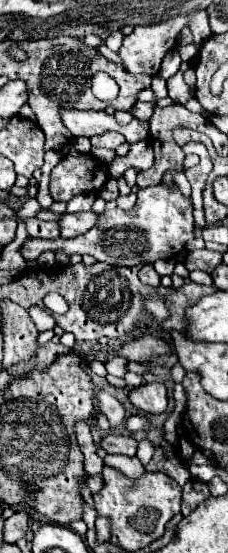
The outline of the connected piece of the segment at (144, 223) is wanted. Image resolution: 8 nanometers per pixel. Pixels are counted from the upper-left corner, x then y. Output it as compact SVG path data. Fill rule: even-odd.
M162 182L156 186L139 189L137 203L131 211L123 211L119 207L111 211L103 211L97 217L97 223L91 231L87 231L83 237L75 239L33 239L29 237L23 247L21 255L25 261L37 261L43 251L65 251L67 255L93 255L97 261L109 263L109 265L125 265L133 267L141 261L157 261L157 259L171 259L179 255L187 241L193 239L193 207L191 203L179 193L177 184L166 186Z

